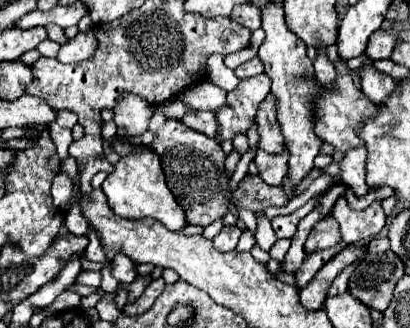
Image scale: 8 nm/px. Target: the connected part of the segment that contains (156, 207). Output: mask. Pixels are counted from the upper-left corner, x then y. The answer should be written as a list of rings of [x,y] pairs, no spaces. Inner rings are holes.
[[[146,147],[144,151],[134,153],[130,157],[122,157],[116,163],[116,171],[104,179],[102,191],[108,197],[110,209],[118,217],[126,217],[126,219],[152,217],[152,219],[158,219],[160,223],[164,223],[164,227],[170,231],[186,227],[186,213],[182,211],[182,207],[178,207],[174,195],[168,191],[168,185],[164,181],[164,173],[160,167],[160,159],[150,147]],[[118,165],[124,165],[124,167],[118,167]]]

